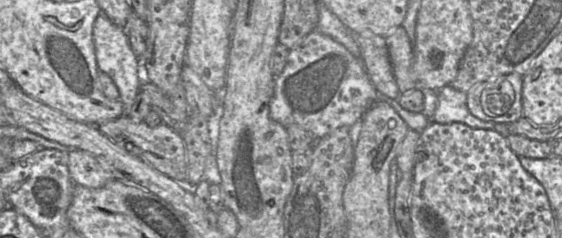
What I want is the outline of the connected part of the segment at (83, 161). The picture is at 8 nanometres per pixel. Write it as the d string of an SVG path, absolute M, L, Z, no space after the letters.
M74 150L68 153L68 170L75 185L99 188L115 180L92 154Z

